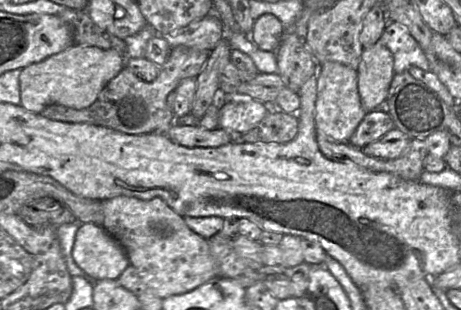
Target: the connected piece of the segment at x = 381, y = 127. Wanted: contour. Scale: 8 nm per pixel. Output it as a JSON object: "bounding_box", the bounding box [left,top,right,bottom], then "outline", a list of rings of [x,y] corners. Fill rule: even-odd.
{"bounding_box":[348,111,395,149],"outline":[[[369,111],[348,143],[356,148],[363,149],[367,144],[377,141],[393,128],[395,128],[394,122],[387,112]]]}

